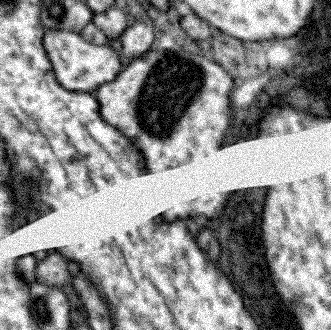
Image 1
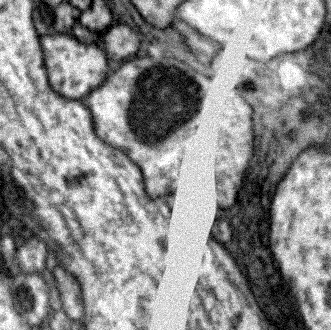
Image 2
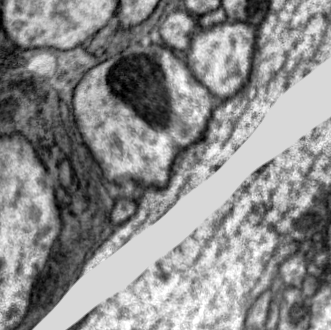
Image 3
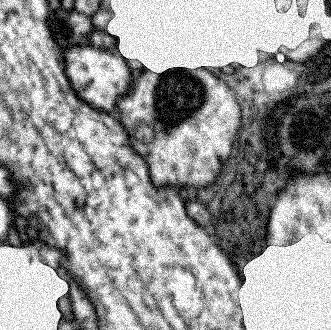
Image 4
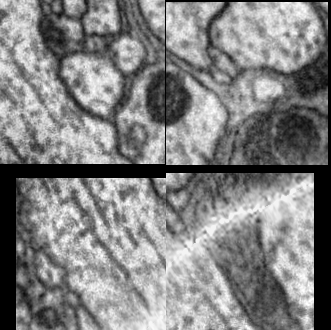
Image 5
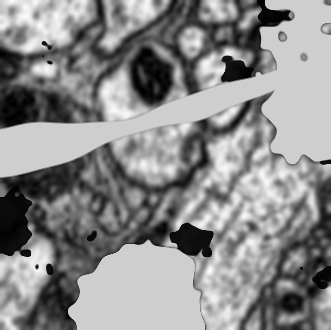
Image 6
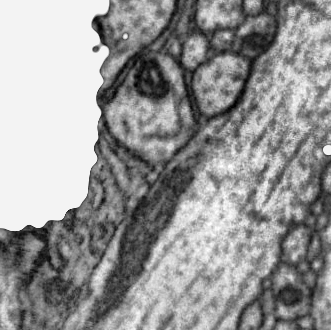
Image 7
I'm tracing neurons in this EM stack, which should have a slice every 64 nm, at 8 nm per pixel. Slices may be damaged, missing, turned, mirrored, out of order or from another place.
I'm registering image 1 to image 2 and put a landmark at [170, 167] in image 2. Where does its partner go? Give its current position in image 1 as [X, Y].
[176, 151]

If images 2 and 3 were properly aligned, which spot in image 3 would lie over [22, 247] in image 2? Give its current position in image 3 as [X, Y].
[302, 264]

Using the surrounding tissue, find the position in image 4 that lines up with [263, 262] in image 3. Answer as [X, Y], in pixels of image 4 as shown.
[78, 249]

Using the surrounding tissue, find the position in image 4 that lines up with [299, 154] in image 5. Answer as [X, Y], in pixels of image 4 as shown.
[310, 146]

